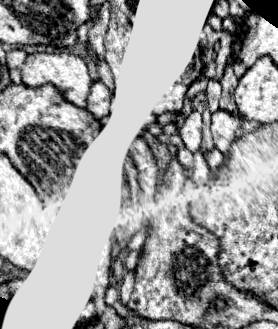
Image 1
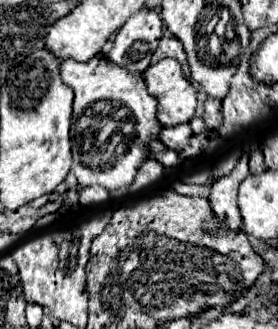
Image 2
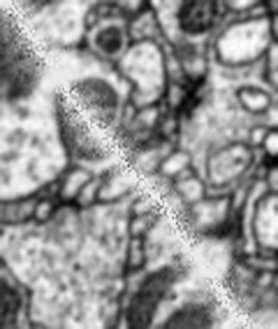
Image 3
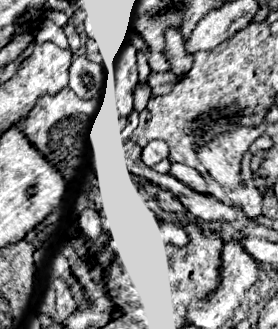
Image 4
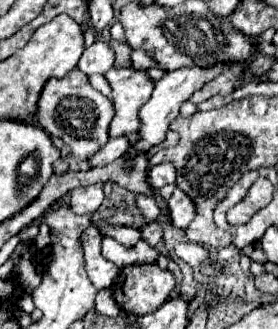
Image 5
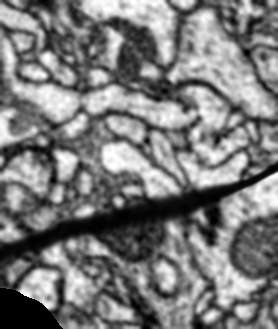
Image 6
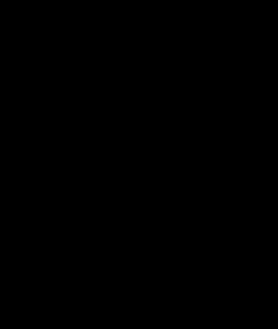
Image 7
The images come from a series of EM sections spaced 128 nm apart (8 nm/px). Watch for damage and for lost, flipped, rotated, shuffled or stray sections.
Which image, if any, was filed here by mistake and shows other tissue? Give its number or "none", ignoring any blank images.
none

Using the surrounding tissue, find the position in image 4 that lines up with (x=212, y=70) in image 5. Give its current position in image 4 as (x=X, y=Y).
(x=192, y=46)

